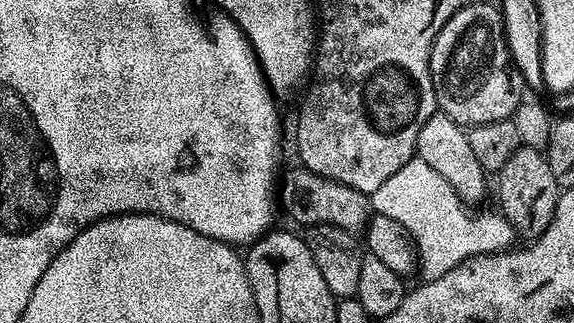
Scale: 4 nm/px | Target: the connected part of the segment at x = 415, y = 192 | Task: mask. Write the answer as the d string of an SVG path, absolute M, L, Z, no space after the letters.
M416 157L373 191L371 207L376 214L391 217L391 221L399 221L407 229L417 246L417 267L425 281L441 279L443 273L451 273L451 269L474 255L496 255L514 246L515 232L504 215L496 210L472 215L452 185L443 181L427 161Z

